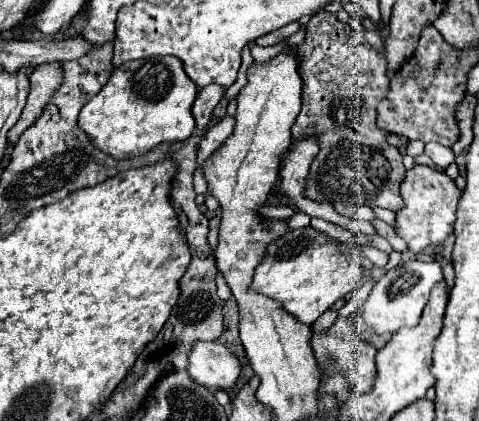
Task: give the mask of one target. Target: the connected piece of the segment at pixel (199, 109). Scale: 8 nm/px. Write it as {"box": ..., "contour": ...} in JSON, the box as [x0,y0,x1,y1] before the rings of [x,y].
{"box":[192,85,226,133],"contour":[[[206,85],[206,87],[202,87],[198,91],[198,97],[196,97],[194,107],[192,107],[198,133],[204,133],[206,131],[206,127],[210,123],[210,117],[212,117],[212,111],[218,105],[218,101],[222,99],[224,91],[226,89],[224,87],[218,87],[218,85]]]}

